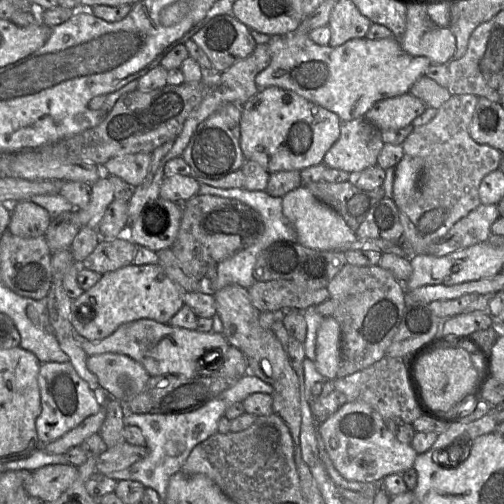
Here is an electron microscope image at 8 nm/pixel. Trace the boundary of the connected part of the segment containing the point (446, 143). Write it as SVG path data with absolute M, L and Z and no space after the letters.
M473 94L452 95L440 106L430 122L414 127L402 144L405 155L423 161L423 170L415 193L405 205L398 207L407 253L428 254L432 244L481 204L479 185L487 174L499 168L502 152L475 142L469 134L478 99Z

